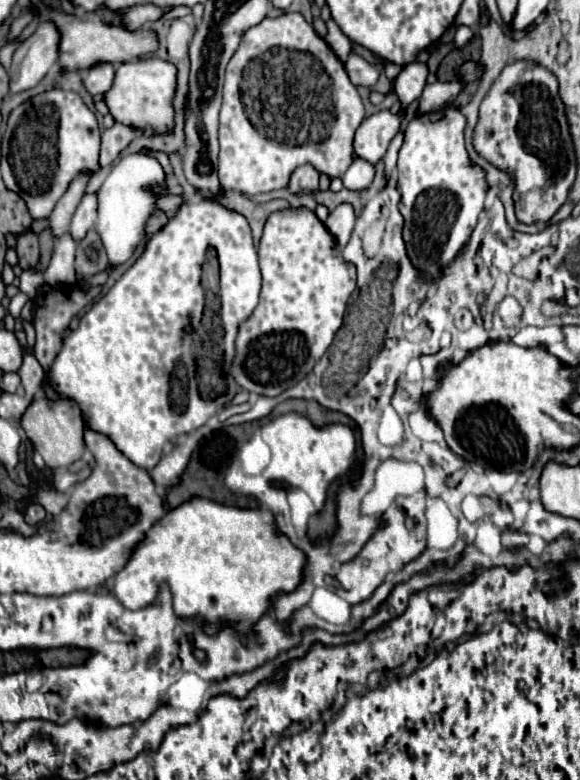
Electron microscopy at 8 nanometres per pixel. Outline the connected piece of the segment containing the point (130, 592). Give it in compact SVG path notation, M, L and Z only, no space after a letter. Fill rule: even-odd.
M205 497L189 499L179 507L167 511L145 537L133 547L133 553L125 567L113 577L113 595L123 607L147 607L153 603L159 591L159 583L167 583L173 595L173 611L179 617L199 615L211 627L209 633L215 633L215 625L223 621L235 623L237 629L249 631L251 625L269 611L269 597L277 593L293 591L301 581L301 569L305 563L303 551L291 545L289 539L277 535L275 519L267 509L239 509L223 505Z

